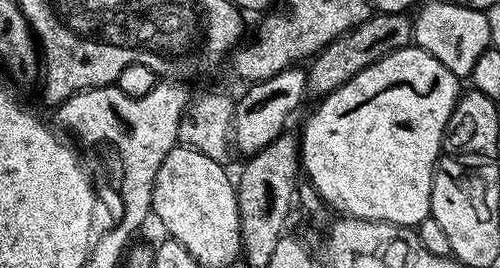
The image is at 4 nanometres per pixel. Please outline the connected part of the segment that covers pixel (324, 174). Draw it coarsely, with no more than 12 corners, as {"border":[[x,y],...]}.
{"border":[[402,47],[322,96],[332,212],[418,228],[460,76]]}

